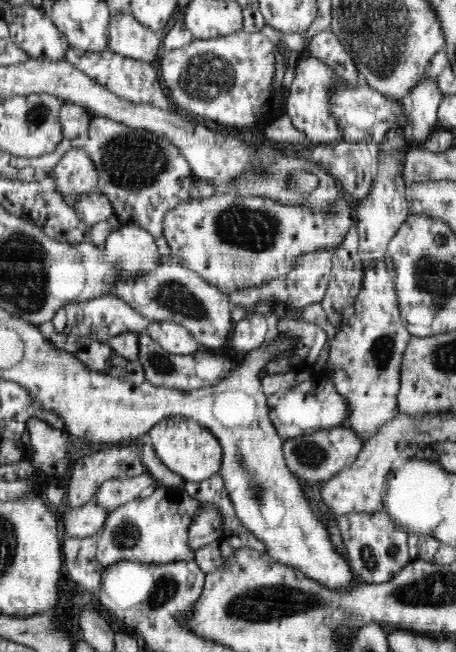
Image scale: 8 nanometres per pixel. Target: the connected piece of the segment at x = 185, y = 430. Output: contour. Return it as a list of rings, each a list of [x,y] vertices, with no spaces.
[[[180,415],[170,416],[155,424],[149,435],[158,459],[185,481],[203,482],[221,470],[223,448],[218,438],[196,420]]]

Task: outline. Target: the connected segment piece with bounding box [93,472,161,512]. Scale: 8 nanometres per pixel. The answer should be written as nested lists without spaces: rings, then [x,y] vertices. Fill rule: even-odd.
[[[148,472],[138,476],[124,477],[123,479],[105,480],[97,490],[93,500],[106,512],[116,510],[121,504],[147,495],[158,486],[161,486],[153,475]]]

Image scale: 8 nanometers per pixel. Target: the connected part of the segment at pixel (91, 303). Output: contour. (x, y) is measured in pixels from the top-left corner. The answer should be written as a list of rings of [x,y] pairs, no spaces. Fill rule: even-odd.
[[[104,294],[101,297],[87,300],[84,302],[68,303],[64,307],[57,310],[56,315],[53,317],[56,332],[60,334],[67,334],[70,336],[73,334],[77,324],[84,324],[88,329],[92,328],[92,338],[98,340],[108,340],[121,333],[143,333],[145,329],[151,324],[148,319],[144,319],[144,316],[139,312],[133,310],[119,298],[110,294]],[[114,324],[114,330],[110,328]]]

